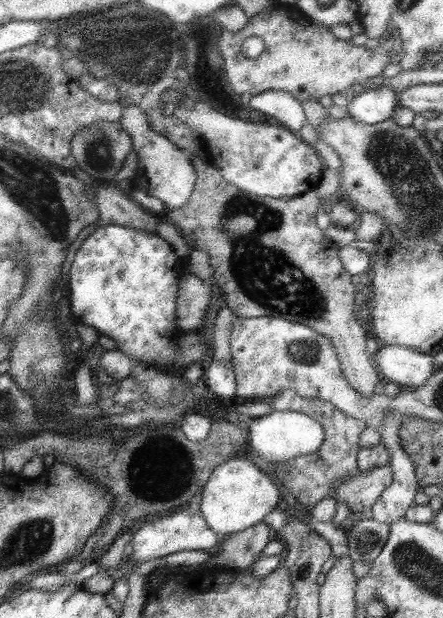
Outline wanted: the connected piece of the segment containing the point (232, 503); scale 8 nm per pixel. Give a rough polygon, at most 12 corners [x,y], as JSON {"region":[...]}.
{"region":[[250,458],[215,467],[199,513],[222,538],[279,505],[277,480]]}

